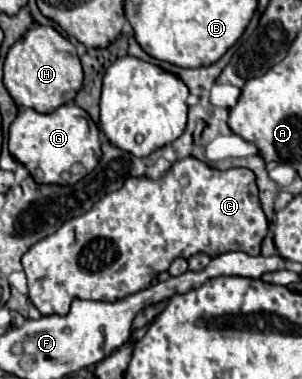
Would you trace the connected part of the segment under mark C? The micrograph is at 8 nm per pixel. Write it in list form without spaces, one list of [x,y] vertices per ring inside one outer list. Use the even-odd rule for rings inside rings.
[[[189,156],[175,162],[169,172],[157,180],[133,178],[117,192],[103,196],[93,208],[81,216],[67,220],[55,234],[33,244],[21,258],[27,274],[27,296],[43,314],[65,314],[73,298],[83,300],[121,300],[151,286],[151,280],[169,268],[175,258],[189,258],[205,252],[219,256],[241,250],[251,256],[261,254],[261,242],[267,236],[267,218],[259,204],[259,192],[253,172],[247,168],[215,170],[205,162]]]

